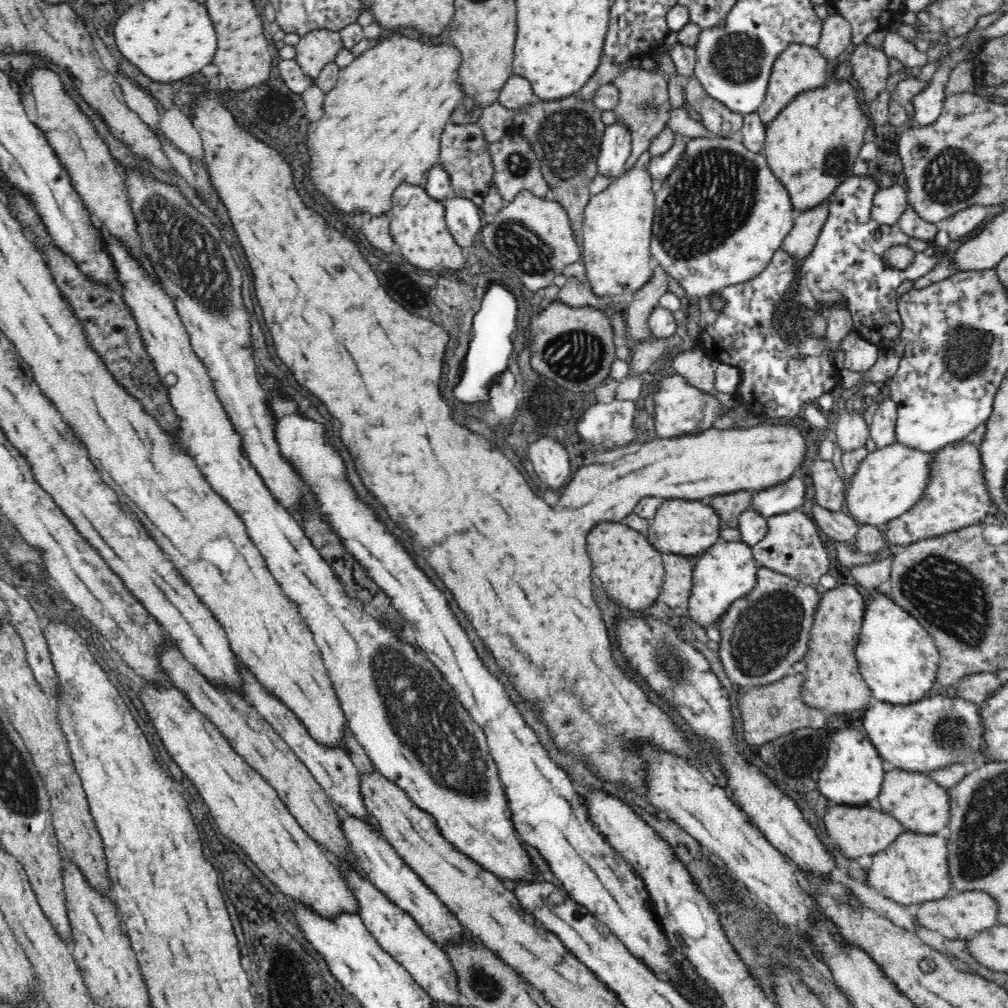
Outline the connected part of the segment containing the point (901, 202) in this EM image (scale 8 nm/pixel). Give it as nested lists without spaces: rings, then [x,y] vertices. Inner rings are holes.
[[[900,185],[882,187],[872,198],[872,217],[880,224],[898,225],[898,218],[908,208],[908,195]]]

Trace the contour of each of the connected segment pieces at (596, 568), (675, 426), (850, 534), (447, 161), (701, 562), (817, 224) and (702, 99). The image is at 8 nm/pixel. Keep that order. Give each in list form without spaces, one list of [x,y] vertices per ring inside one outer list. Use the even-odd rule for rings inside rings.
[[[600,522],[587,536],[586,550],[592,562],[592,576],[614,602],[631,612],[644,612],[658,600],[664,580],[661,553],[646,535],[622,522]]]
[[[682,375],[660,376],[659,388],[654,394],[655,407],[653,419],[657,438],[681,437],[694,435],[710,428],[713,422],[726,412],[726,408],[719,404],[719,400],[689,382]]]
[[[815,503],[811,515],[817,529],[822,530],[829,538],[838,540],[845,546],[850,546],[856,540],[860,525],[846,512],[832,512]]]
[[[450,122],[445,126],[439,140],[441,150],[438,164],[450,175],[453,190],[459,197],[468,198],[480,207],[494,180],[490,143],[486,142],[482,127],[477,123]]]
[[[719,540],[694,559],[693,586],[683,611],[688,619],[699,622],[702,628],[715,627],[719,616],[730,605],[742,598],[756,585],[756,572],[760,568],[751,546],[744,541]]]
[[[829,199],[822,204],[796,213],[793,227],[782,241],[781,248],[791,254],[795,260],[805,259],[816,244],[819,230],[826,222]]]
[[[696,76],[685,86],[685,100],[700,114],[702,126],[718,137],[737,137],[743,125],[743,115],[726,108],[706,93]]]

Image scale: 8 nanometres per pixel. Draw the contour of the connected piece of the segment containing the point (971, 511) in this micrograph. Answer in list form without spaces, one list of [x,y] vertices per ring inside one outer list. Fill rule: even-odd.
[[[971,442],[948,444],[934,452],[930,480],[922,499],[899,518],[890,520],[884,527],[884,537],[892,545],[909,545],[917,540],[944,535],[988,521],[992,506],[991,494],[984,481],[979,449]]]

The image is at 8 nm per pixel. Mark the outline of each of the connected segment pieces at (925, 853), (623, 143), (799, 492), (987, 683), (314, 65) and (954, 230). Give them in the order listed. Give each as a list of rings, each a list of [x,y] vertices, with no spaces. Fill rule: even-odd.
[[[905,830],[888,848],[873,855],[872,865],[867,868],[866,882],[902,906],[944,898],[953,893],[946,838],[936,833],[918,834]]]
[[[619,120],[606,127],[598,156],[598,173],[618,177],[631,156],[631,134]]]
[[[794,474],[776,486],[754,492],[752,510],[768,518],[779,513],[788,513],[801,508],[806,502],[805,474]]]
[[[976,673],[964,676],[956,687],[956,697],[962,697],[966,701],[972,701],[979,705],[988,696],[992,696],[996,690],[1002,688],[1003,683],[995,673]]]
[[[312,30],[301,38],[296,45],[296,63],[313,80],[318,78],[322,68],[334,61],[336,54],[343,48],[340,31]]]
[[[974,205],[960,212],[956,212],[947,219],[938,222],[939,229],[945,229],[951,240],[960,240],[968,234],[972,234],[974,230],[980,228],[980,224],[986,220],[986,207],[982,205]]]

